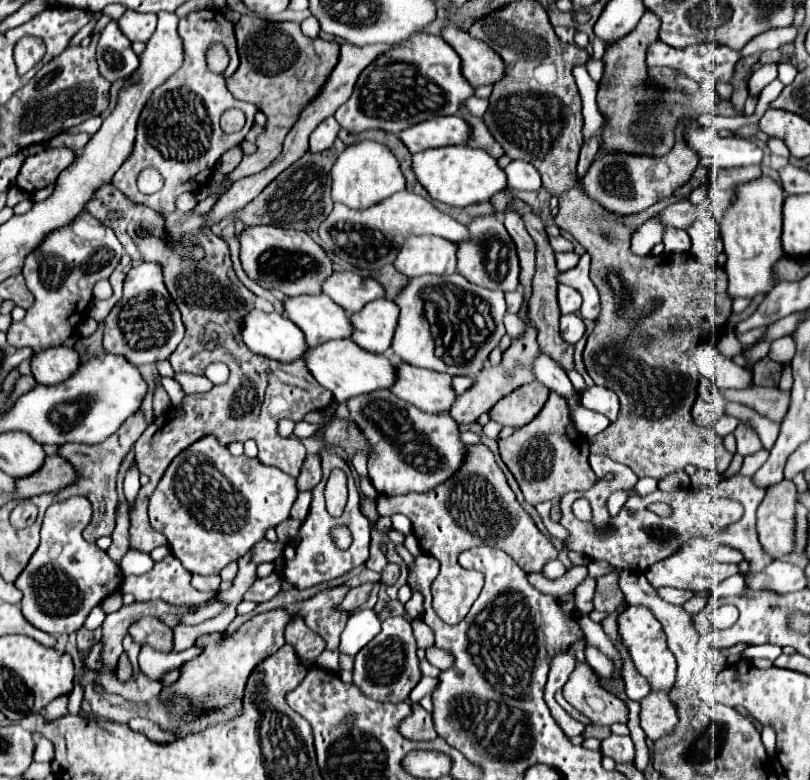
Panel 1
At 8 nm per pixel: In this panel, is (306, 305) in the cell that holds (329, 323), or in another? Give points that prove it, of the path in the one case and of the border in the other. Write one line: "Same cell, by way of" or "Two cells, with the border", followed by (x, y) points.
Same cell, by way of (319, 308)

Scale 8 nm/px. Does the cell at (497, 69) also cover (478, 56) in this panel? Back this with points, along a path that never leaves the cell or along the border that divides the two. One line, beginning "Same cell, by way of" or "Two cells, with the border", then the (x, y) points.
Same cell, by way of (490, 60)

